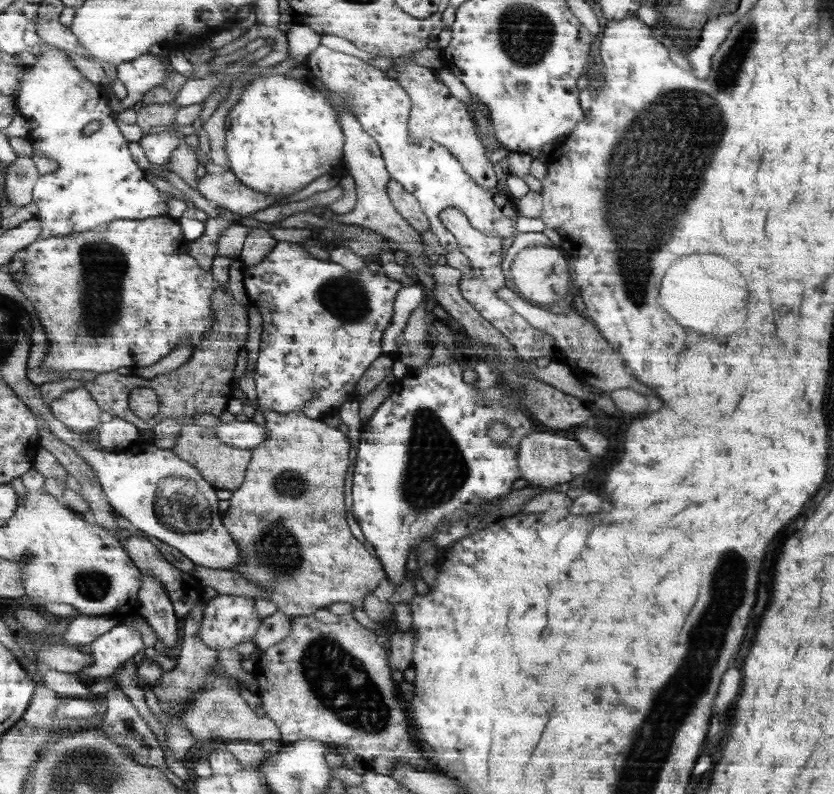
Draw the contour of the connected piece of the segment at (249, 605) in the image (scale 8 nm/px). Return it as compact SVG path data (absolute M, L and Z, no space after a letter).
M209 594L205 606L205 618L199 628L199 634L205 646L213 650L235 650L241 642L255 642L255 636L261 632L261 618L255 608L255 600L247 600L243 596L225 596L225 594Z

